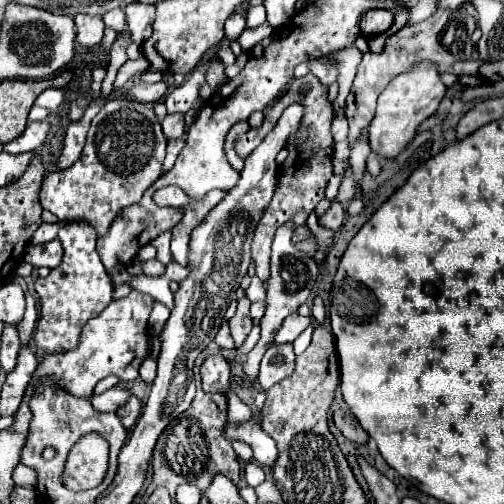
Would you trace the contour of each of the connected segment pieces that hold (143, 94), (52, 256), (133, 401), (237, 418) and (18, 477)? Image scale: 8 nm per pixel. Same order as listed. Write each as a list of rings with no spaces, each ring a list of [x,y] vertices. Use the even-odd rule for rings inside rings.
[[[138,82],[128,94],[130,94],[134,100],[138,100],[138,102],[158,102],[158,100],[164,98],[166,90],[168,90],[168,88],[166,88],[164,82],[154,84]]]
[[[52,240],[48,244],[40,244],[40,246],[28,246],[24,252],[24,260],[30,262],[34,268],[40,266],[48,266],[48,268],[56,268],[62,262],[62,244],[60,240]]]
[[[132,396],[132,398],[126,402],[126,406],[122,406],[122,408],[118,410],[118,416],[120,416],[120,422],[124,424],[124,428],[130,430],[130,428],[136,424],[140,412],[142,412],[142,402],[140,402],[136,396]]]
[[[230,390],[230,392],[228,392],[228,418],[230,418],[232,422],[246,422],[246,420],[250,418],[250,414],[252,414],[250,406],[246,406],[246,404],[236,396],[236,392]]]
[[[16,464],[14,472],[12,472],[12,480],[14,480],[16,486],[34,488],[36,486],[36,472],[32,468],[26,468],[22,464]]]

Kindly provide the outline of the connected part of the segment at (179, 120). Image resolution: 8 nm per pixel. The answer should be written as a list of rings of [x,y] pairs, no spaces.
[[[172,114],[172,116],[166,116],[164,122],[162,122],[162,128],[164,128],[164,136],[168,140],[174,140],[174,138],[180,138],[184,134],[184,114]]]

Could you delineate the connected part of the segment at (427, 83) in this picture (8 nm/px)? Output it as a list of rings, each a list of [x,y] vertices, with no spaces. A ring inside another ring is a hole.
[[[418,64],[414,70],[396,76],[388,88],[380,94],[378,98],[378,108],[372,124],[368,126],[370,132],[370,148],[380,156],[380,158],[396,158],[416,136],[418,126],[430,118],[436,110],[440,100],[446,94],[446,86],[440,82],[438,72],[434,64]]]

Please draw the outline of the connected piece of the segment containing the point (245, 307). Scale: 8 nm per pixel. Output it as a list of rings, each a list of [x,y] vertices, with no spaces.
[[[248,298],[238,300],[236,316],[230,318],[228,324],[230,324],[232,338],[234,338],[234,348],[238,350],[238,348],[244,344],[244,340],[246,340],[250,328],[252,328],[252,318],[250,318],[250,300],[248,300]]]

